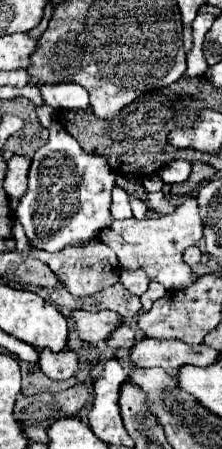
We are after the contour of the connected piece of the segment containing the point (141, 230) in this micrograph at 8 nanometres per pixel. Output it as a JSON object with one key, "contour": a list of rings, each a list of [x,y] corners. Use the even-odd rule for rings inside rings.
{"contour":[[[191,196],[173,214],[167,216],[145,218],[145,220],[137,218],[113,220],[109,230],[101,230],[97,238],[109,248],[113,248],[119,266],[123,270],[145,270],[145,274],[151,280],[163,284],[167,290],[183,290],[193,282],[191,278],[193,270],[183,262],[181,254],[185,248],[199,242],[201,236],[203,236],[203,224],[201,224],[197,198]]]}

